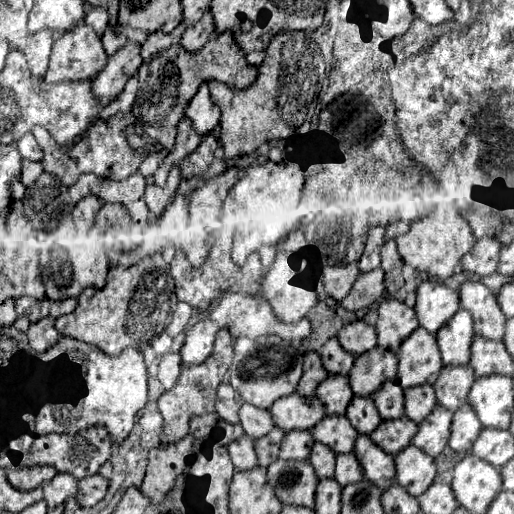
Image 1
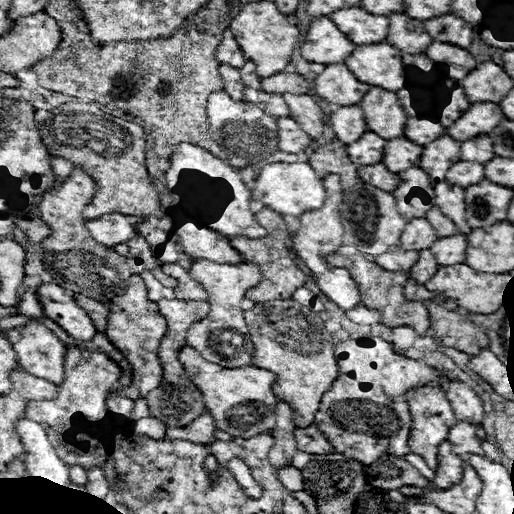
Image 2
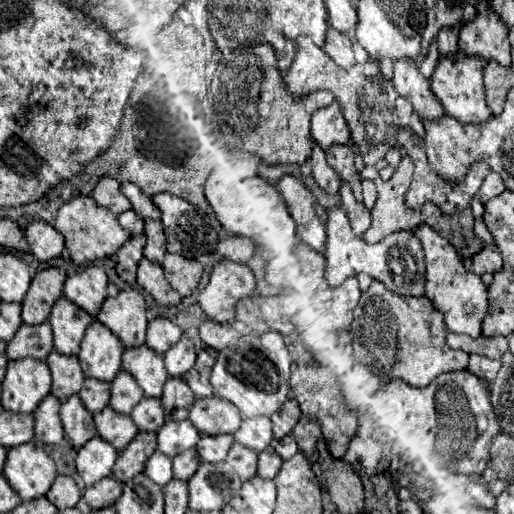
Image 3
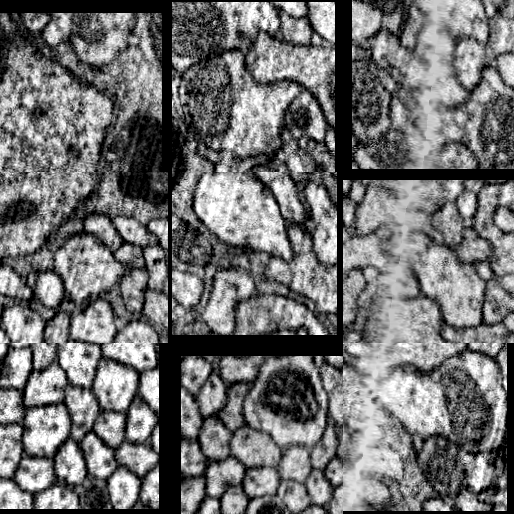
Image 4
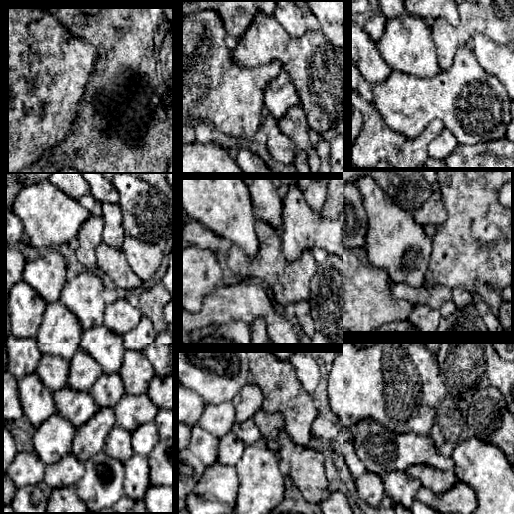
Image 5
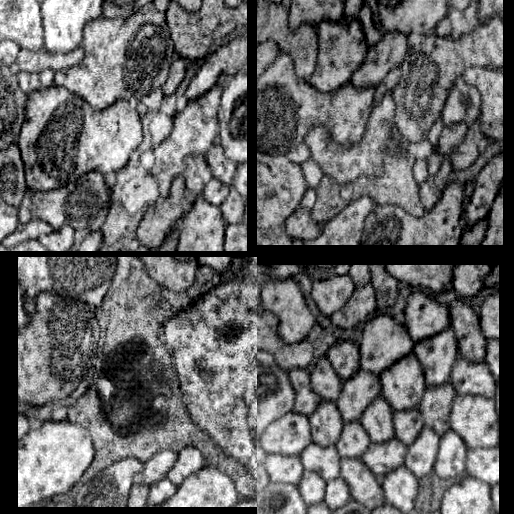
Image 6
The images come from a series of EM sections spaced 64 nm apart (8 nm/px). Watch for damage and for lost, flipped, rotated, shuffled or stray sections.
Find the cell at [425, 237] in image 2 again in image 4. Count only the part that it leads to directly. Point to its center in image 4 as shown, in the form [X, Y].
[294, 466]

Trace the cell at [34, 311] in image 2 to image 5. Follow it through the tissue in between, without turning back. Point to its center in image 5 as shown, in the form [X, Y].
[374, 27]

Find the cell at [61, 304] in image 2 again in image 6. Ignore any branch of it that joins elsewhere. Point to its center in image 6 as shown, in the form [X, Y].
[391, 50]

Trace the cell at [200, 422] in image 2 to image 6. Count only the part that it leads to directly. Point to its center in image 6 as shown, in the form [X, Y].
[300, 224]

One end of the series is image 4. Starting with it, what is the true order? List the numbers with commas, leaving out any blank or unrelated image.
4, 6, 3, 5, 1, 2

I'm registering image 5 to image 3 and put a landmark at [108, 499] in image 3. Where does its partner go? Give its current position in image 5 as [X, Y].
[69, 475]

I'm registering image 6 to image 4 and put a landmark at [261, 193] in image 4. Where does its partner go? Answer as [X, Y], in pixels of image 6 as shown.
[26, 443]

